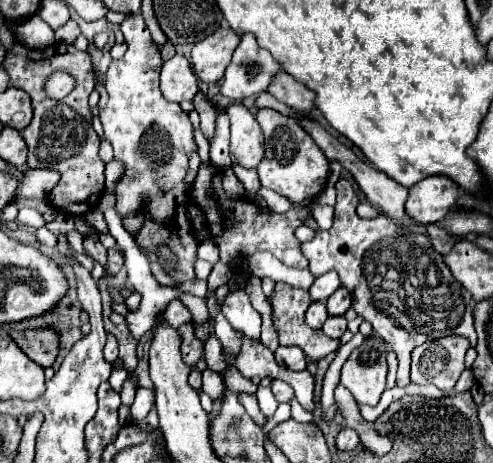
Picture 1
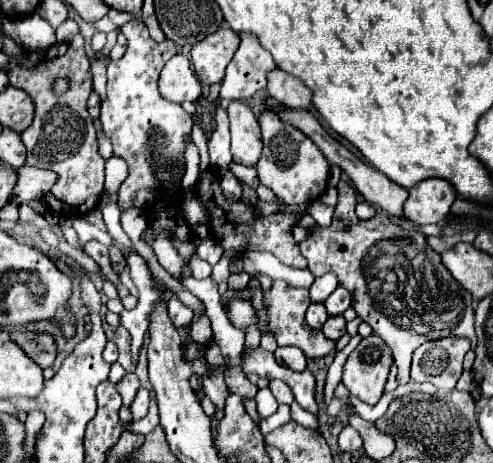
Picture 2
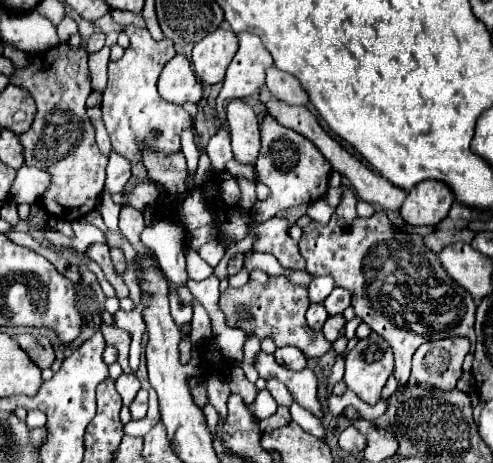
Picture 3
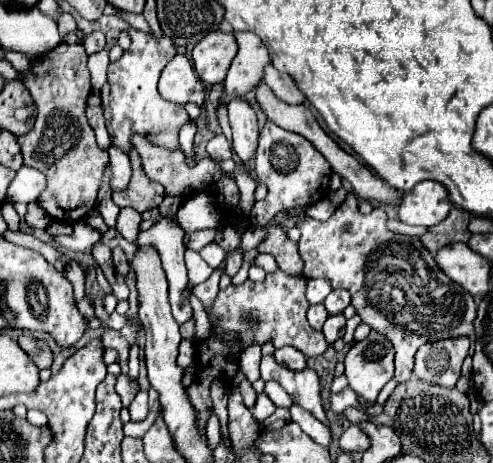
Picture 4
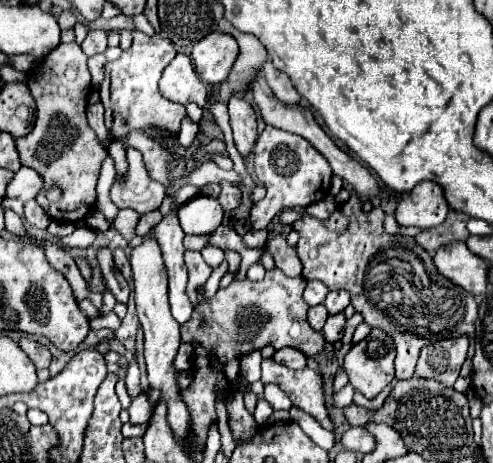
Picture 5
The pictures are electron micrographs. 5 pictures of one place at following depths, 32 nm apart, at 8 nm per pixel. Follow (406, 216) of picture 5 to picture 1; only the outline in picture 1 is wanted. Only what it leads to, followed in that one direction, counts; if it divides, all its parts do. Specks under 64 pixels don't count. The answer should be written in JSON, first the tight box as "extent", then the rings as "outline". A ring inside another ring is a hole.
{"extent":[406,176,458,224],"outline":[[[430,176],[410,188],[406,214],[416,224],[434,224],[446,218],[458,198],[458,186],[446,176]]]}

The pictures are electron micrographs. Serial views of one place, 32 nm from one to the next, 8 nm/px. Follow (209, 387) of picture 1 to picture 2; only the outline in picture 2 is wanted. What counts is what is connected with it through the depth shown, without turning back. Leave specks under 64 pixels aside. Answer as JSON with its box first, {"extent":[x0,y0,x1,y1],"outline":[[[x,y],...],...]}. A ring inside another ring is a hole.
{"extent":[202,370,230,412],"outline":[[[206,370],[206,374],[202,376],[202,384],[204,384],[204,392],[212,400],[212,404],[224,412],[224,400],[230,394],[228,386],[224,382],[224,374],[220,370]]]}

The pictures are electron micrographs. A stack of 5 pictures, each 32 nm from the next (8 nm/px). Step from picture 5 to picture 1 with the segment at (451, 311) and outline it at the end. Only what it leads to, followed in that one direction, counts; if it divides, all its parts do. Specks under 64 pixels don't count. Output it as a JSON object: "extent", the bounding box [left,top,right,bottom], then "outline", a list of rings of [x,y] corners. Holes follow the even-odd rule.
{"extent":[302,178,476,386],"outline":[[[344,178],[336,184],[338,190],[338,202],[334,212],[334,224],[330,230],[316,230],[316,236],[310,242],[302,244],[302,254],[310,262],[310,272],[314,276],[320,276],[324,272],[334,270],[340,276],[340,282],[350,290],[352,294],[352,308],[358,316],[362,316],[366,322],[372,324],[374,334],[378,334],[398,356],[398,386],[410,384],[410,352],[424,344],[426,340],[436,340],[442,336],[464,336],[476,344],[476,332],[474,332],[474,300],[468,290],[464,290],[458,280],[454,280],[452,272],[444,264],[442,254],[438,254],[426,232],[416,228],[398,226],[396,222],[388,220],[384,214],[378,214],[374,220],[364,220],[356,214],[358,196],[352,184]]]}

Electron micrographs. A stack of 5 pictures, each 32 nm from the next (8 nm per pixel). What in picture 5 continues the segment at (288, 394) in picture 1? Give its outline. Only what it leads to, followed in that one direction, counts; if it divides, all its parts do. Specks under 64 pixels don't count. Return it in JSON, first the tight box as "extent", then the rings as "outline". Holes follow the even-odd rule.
{"extent":[262,384,292,410],"outline":[[[268,384],[264,388],[262,398],[272,406],[272,410],[290,410],[292,408],[292,402],[288,400],[288,396],[276,384]]]}

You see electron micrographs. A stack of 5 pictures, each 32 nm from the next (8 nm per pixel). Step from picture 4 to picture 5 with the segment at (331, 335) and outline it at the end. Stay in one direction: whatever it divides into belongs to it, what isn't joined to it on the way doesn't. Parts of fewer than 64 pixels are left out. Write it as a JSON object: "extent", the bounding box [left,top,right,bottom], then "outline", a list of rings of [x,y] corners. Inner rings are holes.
{"extent":[324,314,344,342],"outline":[[[334,314],[334,316],[328,316],[326,324],[324,324],[324,338],[326,342],[336,342],[336,340],[342,340],[344,336],[344,314]]]}

